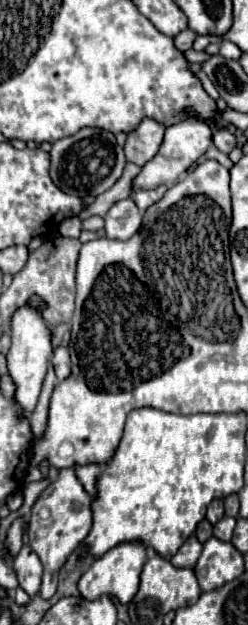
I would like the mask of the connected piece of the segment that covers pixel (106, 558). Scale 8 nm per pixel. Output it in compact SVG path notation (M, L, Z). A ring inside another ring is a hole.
M120 543L90 565L90 569L78 581L78 591L88 601L108 595L108 597L118 599L122 605L126 605L136 595L136 589L140 583L140 571L144 563L146 563L146 549L140 543Z

